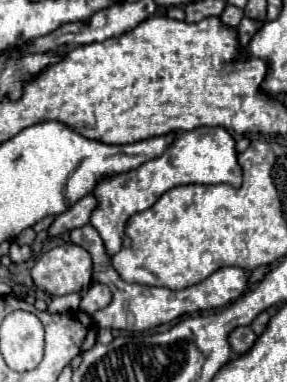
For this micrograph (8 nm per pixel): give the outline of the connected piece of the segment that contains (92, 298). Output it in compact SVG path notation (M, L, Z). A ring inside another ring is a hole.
M93 284L83 294L79 308L87 314L95 314L97 310L103 310L111 302L111 290L105 284Z

